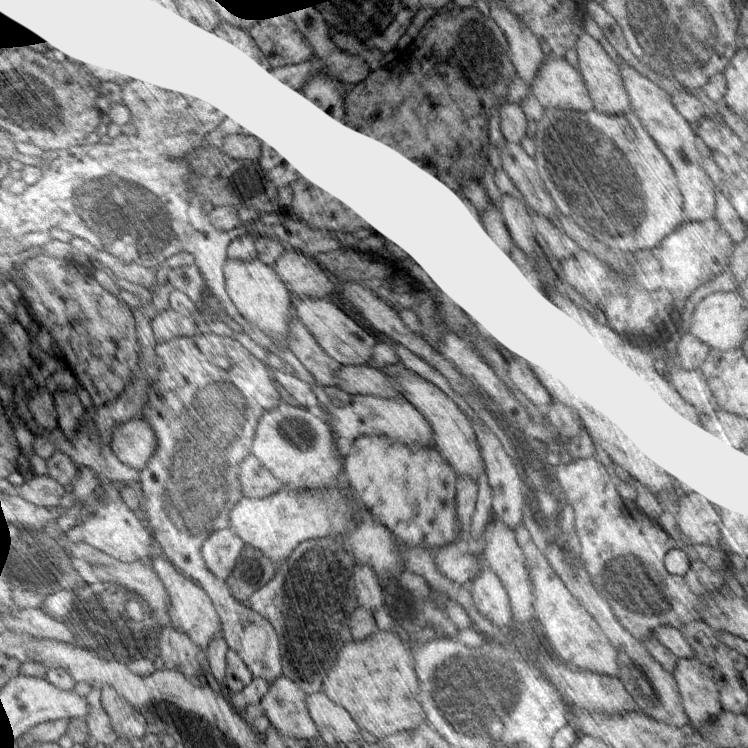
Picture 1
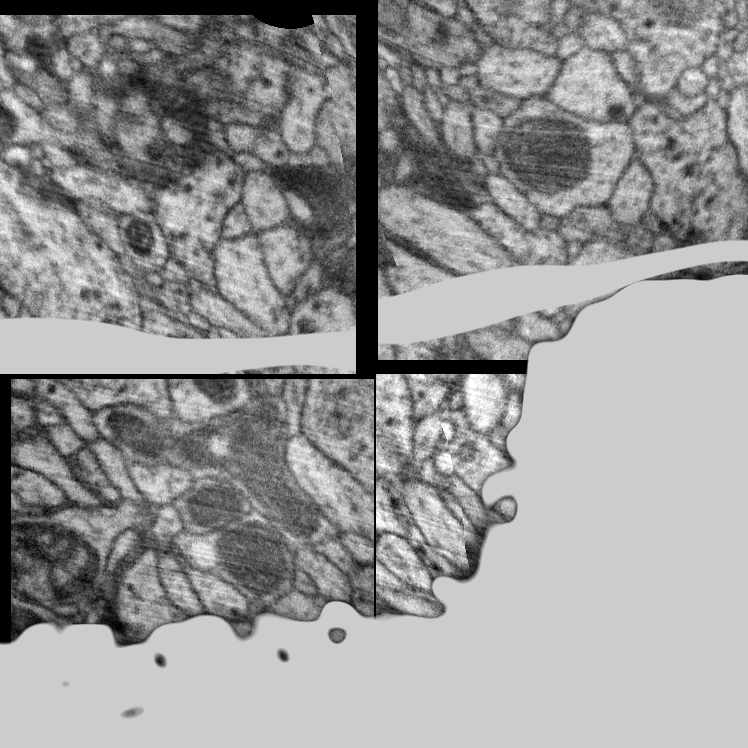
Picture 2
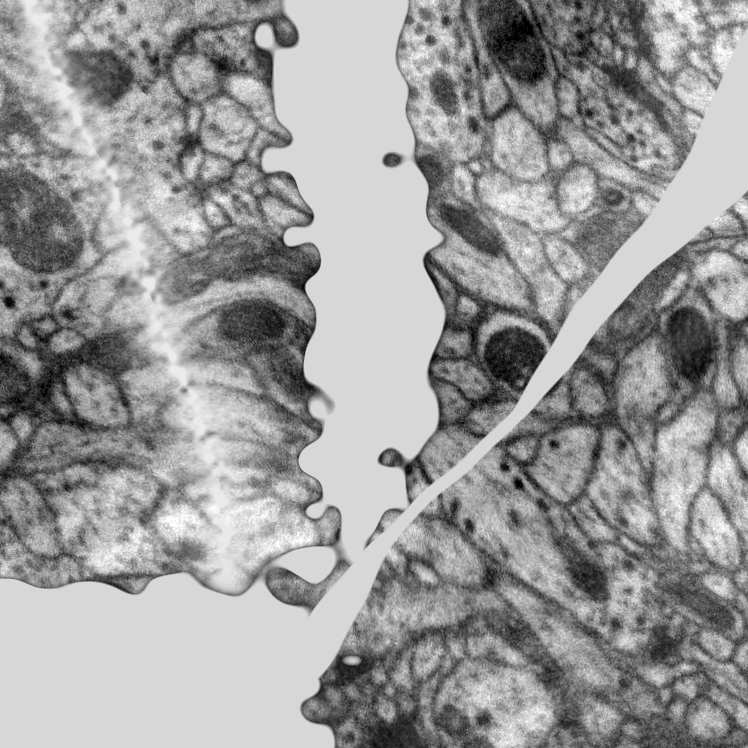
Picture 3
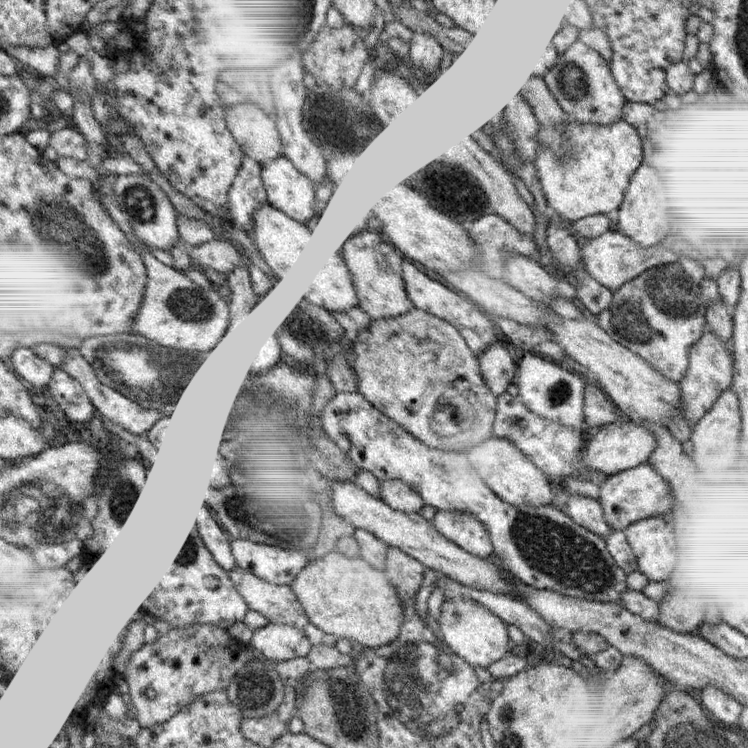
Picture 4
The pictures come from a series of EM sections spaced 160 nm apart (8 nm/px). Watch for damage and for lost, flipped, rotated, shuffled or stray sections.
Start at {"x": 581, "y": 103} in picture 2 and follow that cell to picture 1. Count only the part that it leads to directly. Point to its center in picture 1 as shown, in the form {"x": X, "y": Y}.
{"x": 605, "y": 82}

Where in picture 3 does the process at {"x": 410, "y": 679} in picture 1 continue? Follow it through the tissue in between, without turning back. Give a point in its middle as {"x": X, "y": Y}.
{"x": 272, "y": 538}

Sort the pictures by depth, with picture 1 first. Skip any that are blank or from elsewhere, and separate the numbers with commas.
1, 2, 4, 3

